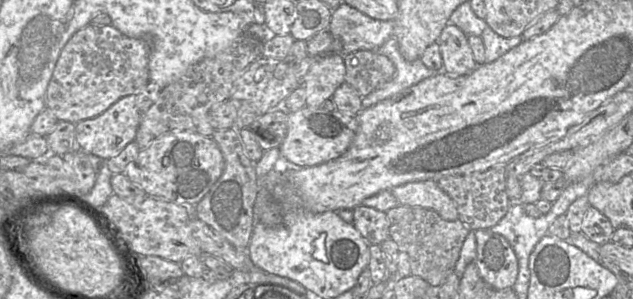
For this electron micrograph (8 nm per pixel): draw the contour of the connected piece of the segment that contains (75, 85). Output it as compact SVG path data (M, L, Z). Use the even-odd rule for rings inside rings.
M89 24L67 42L48 84L45 105L59 121L77 124L106 111L120 98L137 95L149 81L151 42L131 38L112 25Z

